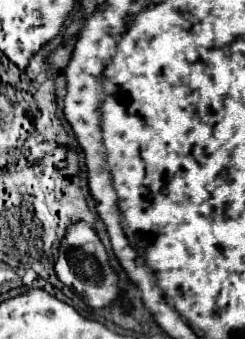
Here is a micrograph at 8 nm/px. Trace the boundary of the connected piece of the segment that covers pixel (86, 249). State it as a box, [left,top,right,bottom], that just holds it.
[54,220,118,308]

